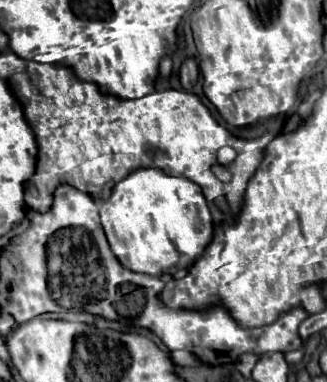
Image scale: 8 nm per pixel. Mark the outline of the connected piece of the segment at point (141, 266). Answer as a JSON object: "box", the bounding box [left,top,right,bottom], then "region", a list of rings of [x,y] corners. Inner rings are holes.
{"box":[101,169,213,275],"region":[[[137,169],[113,187],[107,201],[101,203],[101,225],[117,259],[135,273],[173,275],[179,269],[189,269],[207,249],[213,239],[213,219],[201,187],[185,177],[171,177],[159,169]]]}

